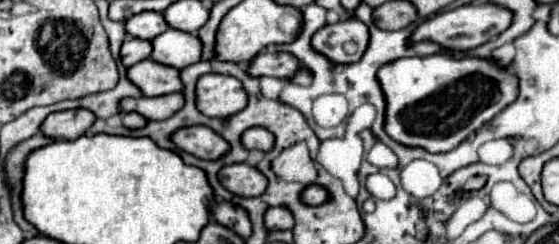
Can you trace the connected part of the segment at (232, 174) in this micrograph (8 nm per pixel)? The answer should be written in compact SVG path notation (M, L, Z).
M248 163L226 165L218 173L218 179L228 191L232 191L234 195L240 195L240 197L262 195L268 187L268 179L256 167L250 167Z

